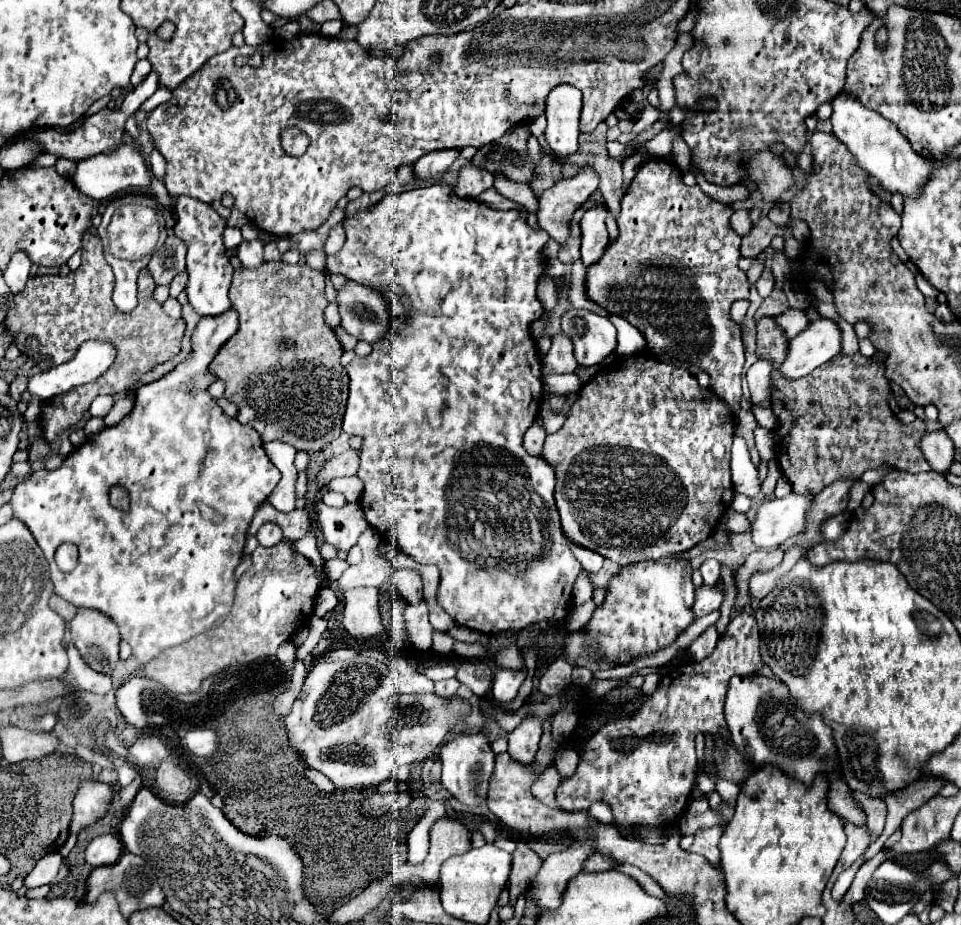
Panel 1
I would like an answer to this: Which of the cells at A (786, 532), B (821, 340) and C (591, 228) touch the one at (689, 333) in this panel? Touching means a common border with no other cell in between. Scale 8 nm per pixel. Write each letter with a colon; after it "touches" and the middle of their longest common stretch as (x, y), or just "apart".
A: apart
B: apart
C: touches (600, 257)

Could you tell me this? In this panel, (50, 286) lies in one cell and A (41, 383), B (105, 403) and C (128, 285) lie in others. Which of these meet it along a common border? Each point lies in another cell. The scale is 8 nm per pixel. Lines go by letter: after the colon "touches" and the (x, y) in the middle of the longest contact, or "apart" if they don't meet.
A: touches (73, 356)
B: touches (96, 397)
C: touches (114, 287)

